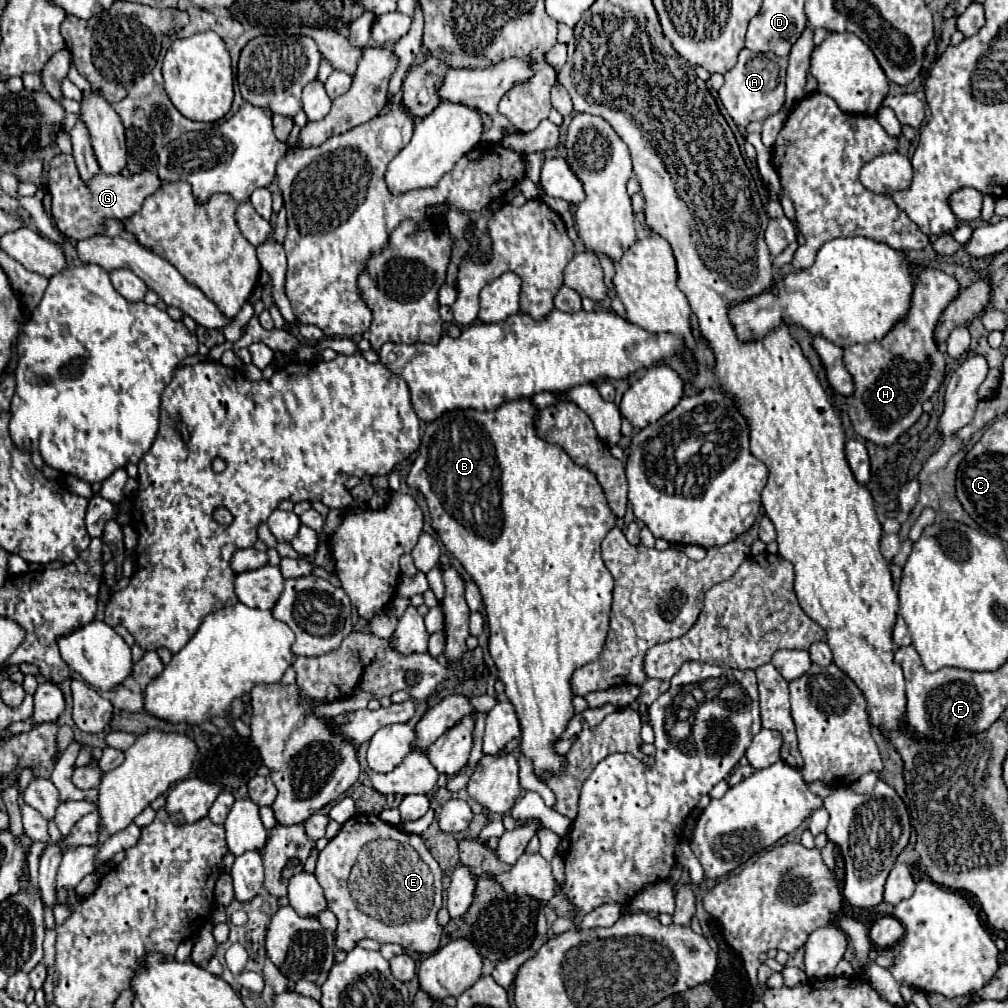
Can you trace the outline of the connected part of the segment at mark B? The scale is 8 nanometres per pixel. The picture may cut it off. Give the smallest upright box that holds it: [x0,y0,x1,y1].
[407,400,615,778]

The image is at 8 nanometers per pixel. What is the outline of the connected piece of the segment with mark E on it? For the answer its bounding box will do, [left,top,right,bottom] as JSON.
[315,814,443,954]

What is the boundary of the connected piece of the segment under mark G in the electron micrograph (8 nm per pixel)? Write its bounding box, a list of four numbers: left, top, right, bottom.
[47,152,163,240]

